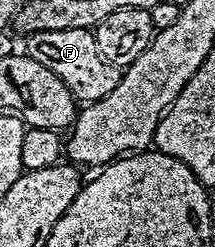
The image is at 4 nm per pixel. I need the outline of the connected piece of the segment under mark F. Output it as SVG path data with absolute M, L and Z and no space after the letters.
M89 29L73 31L37 31L26 34L26 56L32 57L41 67L49 67L65 87L75 96L76 102L90 103L105 99L113 87L117 87L121 76L120 66L109 63L105 55L95 47L95 34Z

